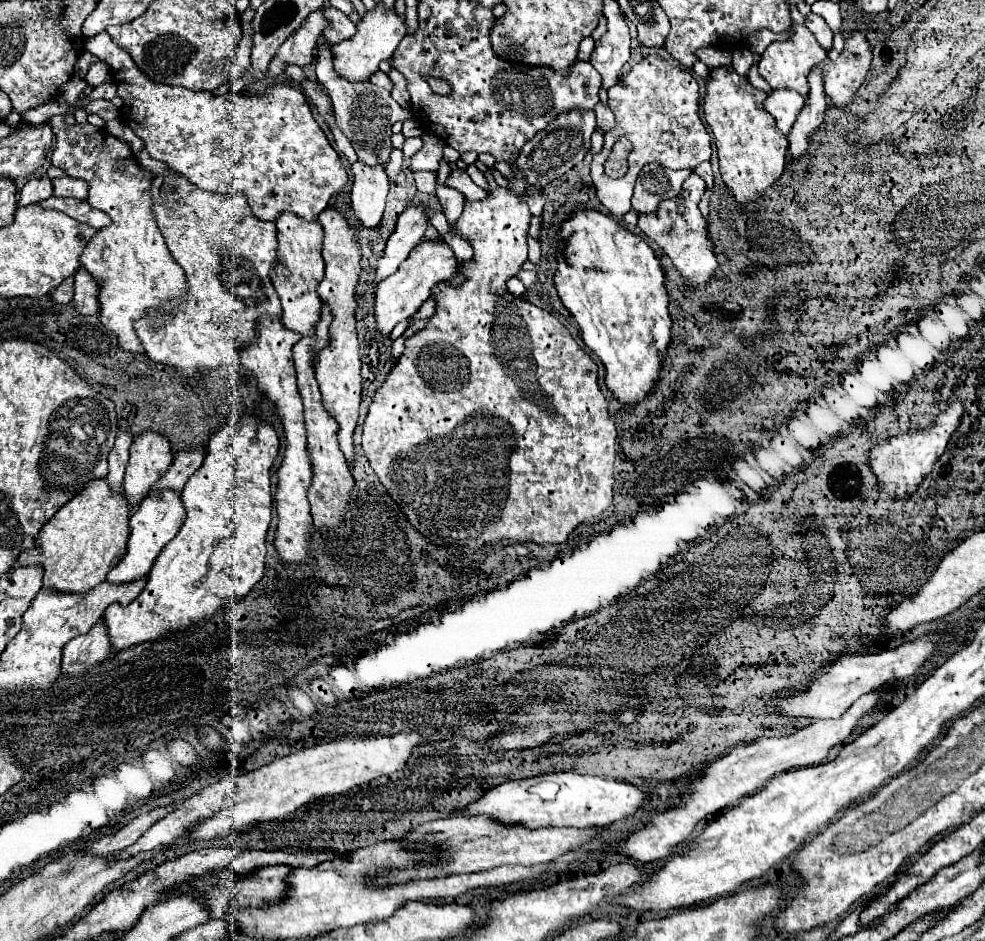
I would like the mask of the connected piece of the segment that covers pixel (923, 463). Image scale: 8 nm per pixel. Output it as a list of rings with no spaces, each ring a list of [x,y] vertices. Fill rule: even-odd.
[[[961,400],[953,402],[947,410],[939,412],[931,426],[923,430],[909,430],[897,436],[891,436],[869,450],[869,468],[873,476],[877,478],[877,486],[881,492],[889,494],[895,500],[907,500],[917,492],[921,482],[929,476],[933,470],[933,464],[939,460],[939,456],[945,452],[953,432],[959,428],[961,418],[965,416],[965,404]]]

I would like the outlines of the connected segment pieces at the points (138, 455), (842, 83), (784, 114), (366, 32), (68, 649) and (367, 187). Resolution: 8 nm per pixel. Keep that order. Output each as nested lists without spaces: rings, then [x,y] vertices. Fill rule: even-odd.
[[[143,432],[133,440],[123,482],[123,490],[131,506],[137,506],[139,500],[149,494],[151,484],[167,472],[171,460],[171,446],[161,434]]]
[[[855,30],[847,40],[843,52],[825,64],[825,94],[831,106],[845,106],[853,100],[855,90],[865,80],[871,64],[871,48],[863,32]]]
[[[785,88],[785,90],[771,90],[771,94],[767,94],[763,104],[765,110],[777,120],[777,128],[783,134],[789,134],[797,114],[805,106],[805,98],[799,92]]]
[[[383,2],[375,4],[373,10],[367,10],[365,16],[357,22],[357,34],[349,40],[343,40],[333,46],[333,64],[341,76],[353,82],[365,82],[373,72],[379,70],[379,62],[387,60],[393,56],[395,48],[407,34],[407,24],[405,18],[399,16],[395,10],[387,10]]]
[[[101,618],[87,634],[81,634],[65,644],[63,648],[63,672],[81,676],[87,668],[105,660],[111,652],[111,642],[107,636],[105,620]]]
[[[355,162],[351,170],[355,176],[351,190],[351,210],[363,226],[373,228],[383,216],[385,198],[389,192],[389,178],[385,166],[367,166],[363,162]]]

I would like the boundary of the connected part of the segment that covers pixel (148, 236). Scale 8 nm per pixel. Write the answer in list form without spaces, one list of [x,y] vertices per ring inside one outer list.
[[[53,116],[49,120],[53,134],[55,134],[55,148],[51,162],[53,166],[61,168],[67,176],[73,178],[83,178],[89,184],[89,194],[87,202],[99,210],[103,210],[107,216],[111,216],[111,224],[97,230],[97,234],[91,238],[91,242],[85,246],[81,254],[81,264],[87,268],[91,276],[97,278],[99,284],[99,302],[101,302],[101,324],[115,332],[119,336],[119,344],[123,350],[129,352],[143,352],[137,334],[133,332],[133,322],[137,318],[143,318],[149,314],[149,308],[157,308],[185,292],[185,274],[181,266],[173,260],[173,256],[167,250],[167,244],[159,232],[157,220],[151,212],[153,200],[149,194],[151,188],[151,176],[147,170],[137,162],[135,154],[131,152],[129,144],[121,142],[119,138],[111,136],[105,128],[91,126],[89,122],[85,124],[67,124],[65,116]]]

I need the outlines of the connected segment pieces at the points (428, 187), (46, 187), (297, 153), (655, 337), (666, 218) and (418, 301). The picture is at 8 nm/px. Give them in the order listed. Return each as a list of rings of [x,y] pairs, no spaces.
[[[413,172],[419,192],[435,194],[435,172]]]
[[[41,176],[41,178],[31,178],[23,190],[19,192],[19,206],[29,206],[33,202],[41,202],[45,198],[53,196],[53,184],[51,178]]]
[[[107,32],[85,38],[85,50],[113,68],[117,96],[123,100],[123,120],[145,142],[151,158],[165,162],[197,188],[219,194],[243,192],[253,214],[261,220],[273,222],[285,210],[305,220],[317,220],[317,216],[327,208],[329,198],[347,184],[347,170],[343,160],[315,122],[303,92],[287,84],[275,84],[259,96],[241,92],[193,92],[181,86],[165,86],[161,82],[149,80],[143,72],[139,72],[131,54],[119,48]]]
[[[573,210],[571,216],[561,224],[557,238],[565,240],[563,250],[557,252],[555,288],[563,306],[571,312],[579,324],[583,342],[601,358],[605,364],[607,388],[623,404],[635,404],[655,388],[661,360],[667,354],[671,342],[671,316],[667,310],[667,292],[663,286],[663,270],[655,252],[641,238],[625,230],[615,218],[605,216],[597,210]]]
[[[691,172],[691,176],[683,182],[679,196],[675,196],[671,200],[663,200],[659,204],[657,212],[641,214],[639,222],[637,222],[641,232],[645,236],[649,236],[651,240],[655,240],[659,244],[659,248],[671,258],[671,262],[677,266],[677,270],[687,280],[689,288],[697,288],[697,286],[705,284],[711,278],[713,270],[717,270],[717,258],[711,250],[711,240],[707,238],[707,230],[705,230],[707,222],[699,210],[703,192],[705,192],[703,178],[699,178],[695,172]]]
[[[423,240],[421,244],[417,244],[409,254],[409,258],[399,266],[399,270],[379,282],[379,290],[375,298],[377,328],[387,336],[397,322],[403,322],[405,318],[413,316],[421,308],[421,304],[431,296],[433,288],[439,282],[453,278],[455,272],[457,272],[457,258],[447,242]]]

